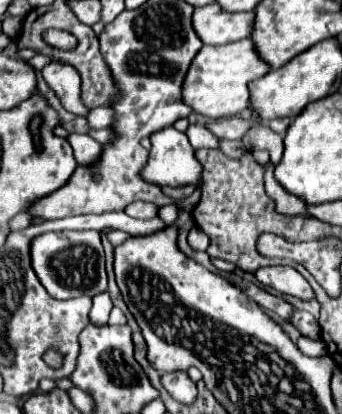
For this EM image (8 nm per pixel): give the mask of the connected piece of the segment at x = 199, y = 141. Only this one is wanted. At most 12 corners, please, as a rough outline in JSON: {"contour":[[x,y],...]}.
{"contour":[[190,124],[192,148],[218,148],[218,138],[202,124]]}

